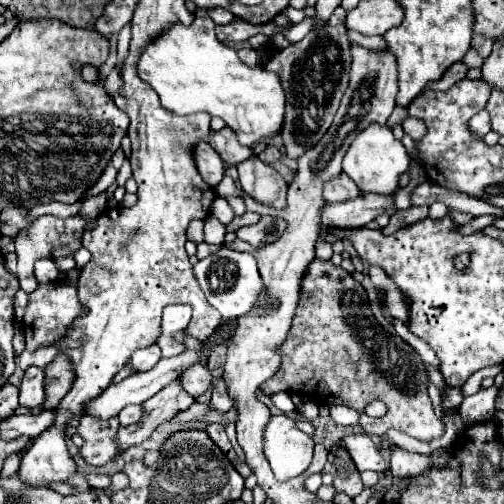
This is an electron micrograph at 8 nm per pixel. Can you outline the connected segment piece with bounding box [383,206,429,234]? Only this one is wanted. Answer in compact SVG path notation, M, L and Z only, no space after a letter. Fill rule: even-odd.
M413 206L413 208L409 208L409 210L399 210L397 216L391 218L389 226L383 228L383 232L385 232L385 234L393 234L393 232L397 232L399 228L405 228L407 224L415 224L415 222L419 222L419 220L425 220L427 216L429 216L429 208L427 208L427 206Z

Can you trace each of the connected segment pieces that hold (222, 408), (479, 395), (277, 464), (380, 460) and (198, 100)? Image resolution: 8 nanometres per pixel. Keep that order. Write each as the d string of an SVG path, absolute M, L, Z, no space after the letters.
M223 376L217 378L217 380L213 382L213 398L211 398L211 404L213 404L219 412L227 412L227 410L231 410L231 408L235 406L233 402L235 402L235 400L231 398Z
M489 386L489 388L479 388L479 392L475 392L473 396L467 396L459 408L459 414L463 418L465 424L477 424L477 422L485 422L491 420L495 416L495 406L493 400L497 396L497 386Z
M279 414L265 428L265 456L277 480L299 476L313 458L313 438L295 426L295 420Z
M351 434L343 442L345 442L345 448L351 454L359 472L373 470L373 472L381 474L381 472L389 470L379 448L373 444L373 440L367 434Z
M209 16L195 18L195 22L189 28L181 28L181 24L175 24L171 32L165 32L165 36L157 38L149 48L143 52L139 64L137 64L141 80L151 84L151 88L159 94L161 106L167 108L173 114L195 114L195 112L207 112L209 116L219 116L225 120L225 124L237 134L240 144L247 147L273 138L279 134L277 128L283 126L285 120L285 90L281 86L281 78L275 72L267 72L259 66L251 68L243 64L237 56L237 52L219 42L215 36L215 22Z

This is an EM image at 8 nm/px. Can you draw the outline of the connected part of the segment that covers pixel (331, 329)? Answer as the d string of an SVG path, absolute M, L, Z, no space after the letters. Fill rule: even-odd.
M315 258L305 270L293 324L285 342L279 346L279 354L281 354L279 370L259 386L259 390L265 396L273 396L283 390L283 392L301 392L307 396L331 398L331 400L313 400L313 402L327 404L327 406L345 404L349 408L355 408L359 412L359 426L367 434L381 436L391 428L403 430L409 436L415 436L419 440L429 440L443 434L443 422L435 416L431 398L427 394L427 386L425 386L427 372L425 372L423 360L399 336L393 336L383 330L383 326L371 314L365 288L347 270L343 270L341 266L335 266L331 260L325 262ZM373 400L383 400L389 406L383 418L365 416L363 408Z

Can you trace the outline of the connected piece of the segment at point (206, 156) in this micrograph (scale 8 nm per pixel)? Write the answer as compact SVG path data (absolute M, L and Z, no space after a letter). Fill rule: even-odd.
M199 144L195 148L195 160L203 180L209 182L211 186L217 186L225 176L225 164L219 158L219 154L209 144Z

